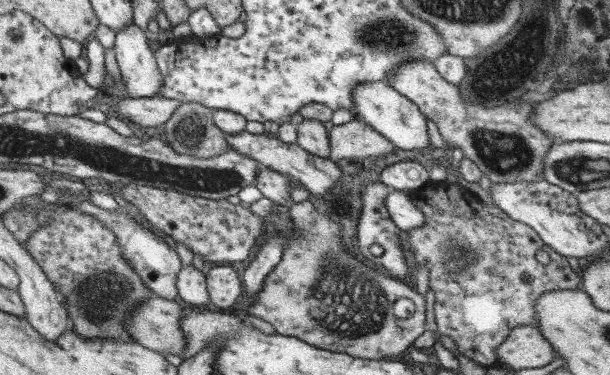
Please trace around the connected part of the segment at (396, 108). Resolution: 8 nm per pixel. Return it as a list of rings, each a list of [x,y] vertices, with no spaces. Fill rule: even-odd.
[[[387,81],[360,85],[355,94],[355,102],[357,118],[367,121],[379,133],[388,137],[394,145],[401,147],[401,149],[407,149],[407,151],[430,150],[434,152],[429,140],[429,131],[427,131],[426,115],[416,103],[405,97],[405,94],[399,93]]]

